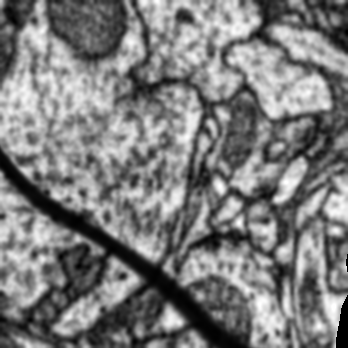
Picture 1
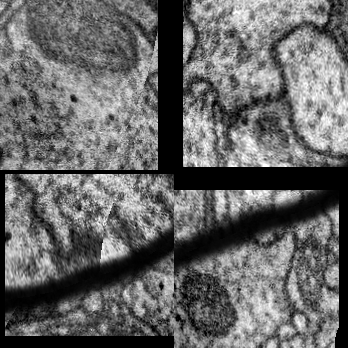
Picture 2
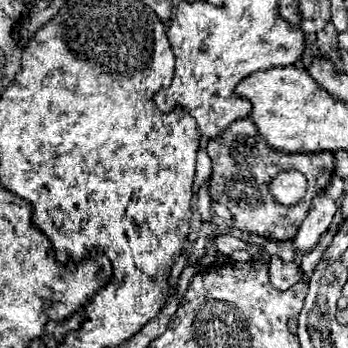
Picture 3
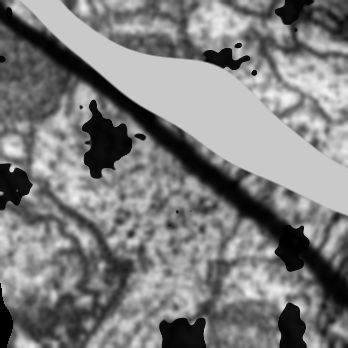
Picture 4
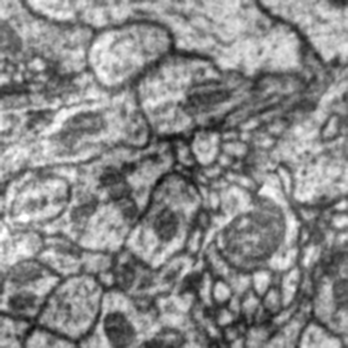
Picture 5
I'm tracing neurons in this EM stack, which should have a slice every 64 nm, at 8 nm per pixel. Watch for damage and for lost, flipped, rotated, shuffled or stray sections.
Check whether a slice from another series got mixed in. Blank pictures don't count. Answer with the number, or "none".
5

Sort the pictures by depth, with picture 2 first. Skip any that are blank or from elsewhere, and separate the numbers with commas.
2, 3, 1, 4

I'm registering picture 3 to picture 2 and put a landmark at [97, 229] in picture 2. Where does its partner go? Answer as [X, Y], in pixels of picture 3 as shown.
[87, 232]

